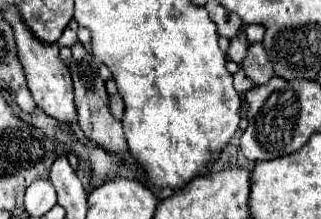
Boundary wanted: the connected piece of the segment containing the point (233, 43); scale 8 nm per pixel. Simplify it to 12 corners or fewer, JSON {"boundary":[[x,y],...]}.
{"boundary":[[245,30],[230,41],[229,59],[241,64],[250,44]]}

